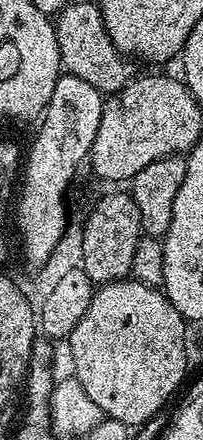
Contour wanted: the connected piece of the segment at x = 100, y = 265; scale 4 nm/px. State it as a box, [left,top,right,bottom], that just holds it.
[79,191,144,286]

